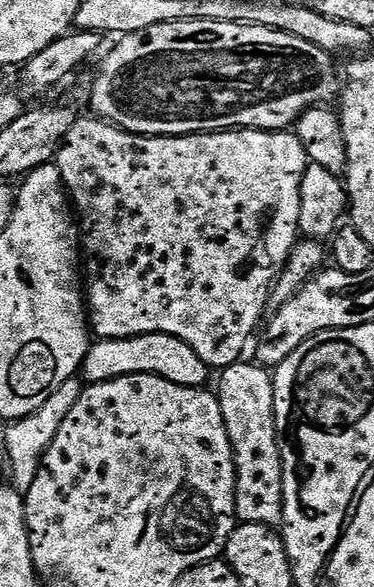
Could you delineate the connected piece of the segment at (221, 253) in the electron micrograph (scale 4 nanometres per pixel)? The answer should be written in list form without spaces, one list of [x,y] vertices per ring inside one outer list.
[[[86,114],[83,120],[82,117],[75,119],[72,130],[68,130],[68,134],[62,139],[62,145],[58,147],[56,163],[62,175],[62,182],[65,184],[66,191],[72,201],[73,211],[80,221],[80,252],[84,257],[84,296],[88,301],[88,323],[93,335],[104,340],[127,340],[129,336],[146,336],[150,332],[159,332],[160,334],[168,334],[169,336],[180,338],[180,342],[188,342],[188,346],[192,346],[192,350],[196,350],[196,354],[200,354],[200,358],[205,362],[207,368],[211,370],[221,370],[239,363],[243,359],[242,351],[245,350],[246,343],[250,340],[250,335],[254,331],[256,331],[255,333],[259,331],[260,324],[258,326],[258,322],[266,310],[266,303],[268,305],[271,303],[274,282],[278,279],[283,268],[285,268],[286,262],[290,257],[290,251],[300,240],[298,219],[300,218],[301,178],[305,174],[308,165],[304,146],[300,146],[300,138],[295,136],[293,131],[290,130],[262,132],[259,128],[236,128],[229,132],[196,132],[193,136],[137,136],[131,132],[125,132],[123,128],[118,128],[115,124]]]

